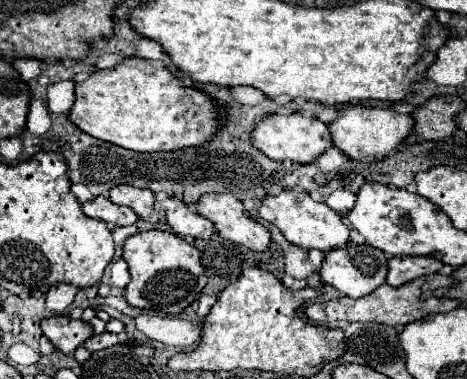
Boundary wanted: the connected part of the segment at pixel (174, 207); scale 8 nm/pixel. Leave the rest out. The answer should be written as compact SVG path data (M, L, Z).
M167 198L163 202L155 202L155 208L165 210L167 224L179 236L193 236L193 238L209 240L217 232L215 224L211 220L207 220L201 214L197 214L195 210L191 210L179 198Z

